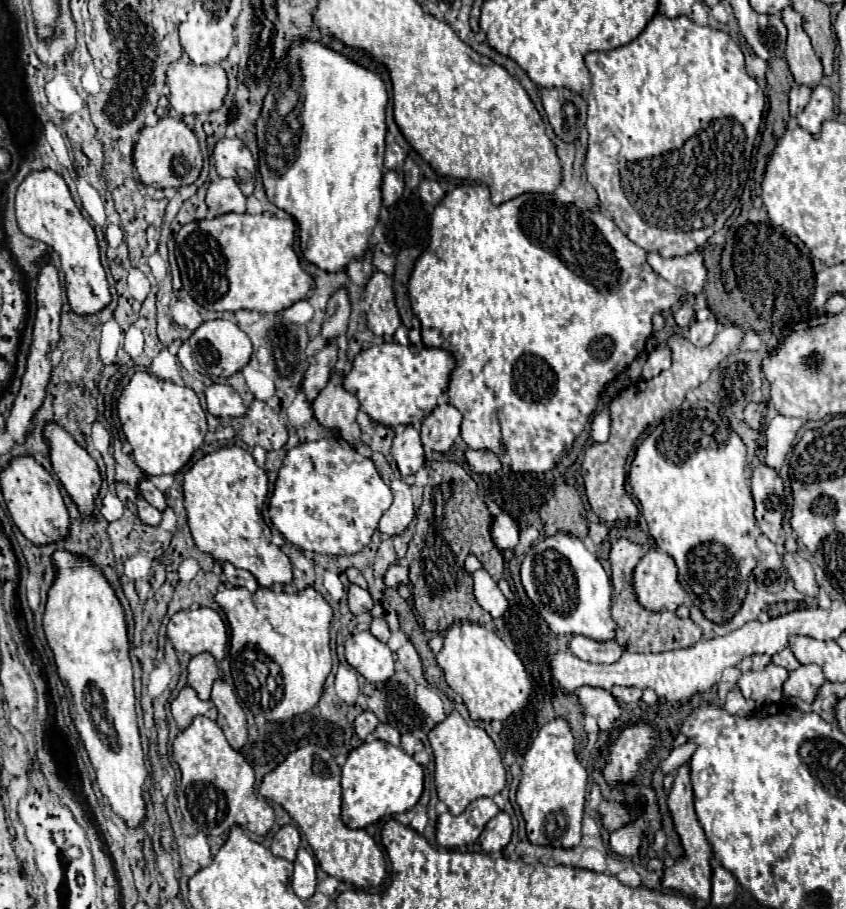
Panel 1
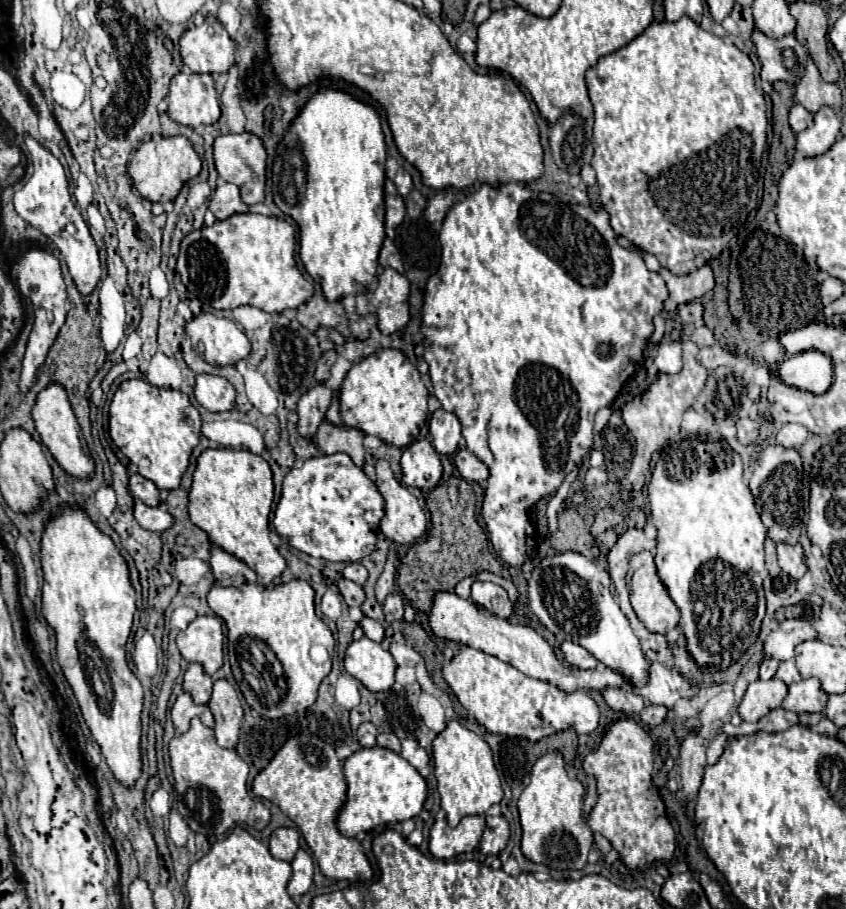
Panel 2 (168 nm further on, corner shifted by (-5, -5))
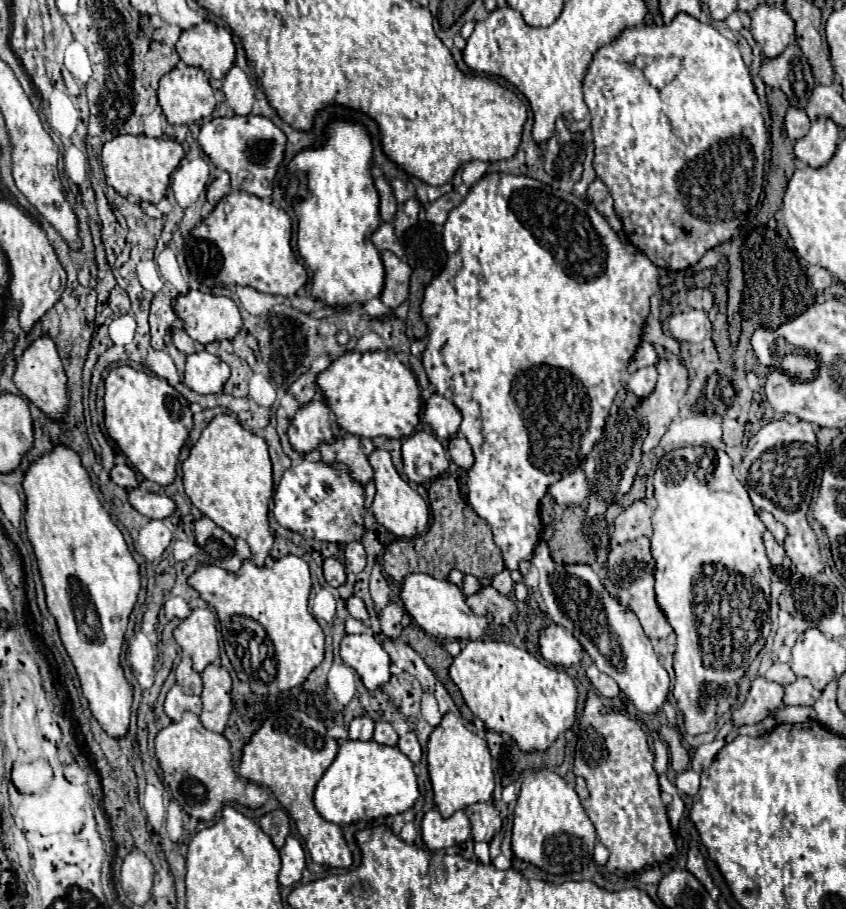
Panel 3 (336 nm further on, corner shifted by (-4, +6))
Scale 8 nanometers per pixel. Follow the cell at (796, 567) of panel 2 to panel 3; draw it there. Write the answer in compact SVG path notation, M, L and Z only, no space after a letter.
M756 509L756 515L760 517L760 521L766 525L766 529L776 537L776 541L784 543L784 537L786 537L786 529L780 521L776 521L768 511L762 511L762 509Z

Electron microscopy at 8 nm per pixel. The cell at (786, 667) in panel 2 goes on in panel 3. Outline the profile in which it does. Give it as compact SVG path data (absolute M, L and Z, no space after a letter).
M772 665L766 673L764 673L764 679L766 681L774 681L774 683L780 683L780 685L790 685L794 679L796 679L796 675L792 673L792 669L790 669L790 665Z

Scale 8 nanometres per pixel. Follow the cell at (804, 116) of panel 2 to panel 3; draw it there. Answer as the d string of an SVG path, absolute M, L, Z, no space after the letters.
M794 107L786 113L784 123L786 123L786 133L788 133L790 141L798 141L810 129L810 119L808 119L806 111L800 111L800 109L794 109Z

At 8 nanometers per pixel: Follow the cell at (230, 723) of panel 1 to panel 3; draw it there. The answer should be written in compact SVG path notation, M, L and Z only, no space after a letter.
M214 663L208 665L200 675L204 683L204 691L202 691L204 707L200 713L200 721L206 729L222 733L226 729L228 715L232 709L232 699L230 699L232 679L224 667Z

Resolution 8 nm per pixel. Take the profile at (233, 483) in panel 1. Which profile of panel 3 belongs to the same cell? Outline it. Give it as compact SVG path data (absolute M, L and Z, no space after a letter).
M216 415L202 431L188 459L182 463L184 491L192 505L198 507L224 531L242 537L252 549L252 561L264 567L264 559L272 549L272 533L268 527L268 501L272 497L272 463L266 441L246 431L236 417Z

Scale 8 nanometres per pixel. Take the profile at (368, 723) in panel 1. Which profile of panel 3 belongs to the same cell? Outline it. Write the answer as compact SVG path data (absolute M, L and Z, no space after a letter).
M356 717L348 725L348 739L354 741L370 741L374 731L374 721L370 717Z

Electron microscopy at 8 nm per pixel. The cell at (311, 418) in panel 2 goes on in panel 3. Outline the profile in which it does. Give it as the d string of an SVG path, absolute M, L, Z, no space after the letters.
M314 399L300 407L288 427L288 437L292 449L302 455L316 451L320 443L334 443L334 433L330 429L330 409L326 401Z

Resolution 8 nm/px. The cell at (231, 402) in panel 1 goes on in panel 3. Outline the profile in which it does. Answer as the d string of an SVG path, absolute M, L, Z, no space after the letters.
M198 351L198 353L190 353L186 357L186 375L184 375L184 383L202 395L210 395L210 393L218 393L224 387L224 381L228 379L228 365L208 353L208 351Z

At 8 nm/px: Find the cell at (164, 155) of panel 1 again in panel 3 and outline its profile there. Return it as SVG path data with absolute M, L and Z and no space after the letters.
M118 135L108 141L102 149L102 169L106 183L116 189L122 197L134 197L136 201L158 203L166 195L170 173L178 167L184 157L184 149L178 141L170 139L152 139L146 135Z

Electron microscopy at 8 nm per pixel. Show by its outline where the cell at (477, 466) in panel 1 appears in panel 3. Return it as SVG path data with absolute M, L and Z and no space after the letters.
M454 435L450 439L450 445L448 445L448 453L452 457L452 461L462 467L462 469L470 469L472 467L472 447L470 443L466 441L464 435Z

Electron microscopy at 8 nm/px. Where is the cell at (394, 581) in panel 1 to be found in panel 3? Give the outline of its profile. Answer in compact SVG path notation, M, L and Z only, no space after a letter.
M396 603L386 605L386 607L382 609L382 613L380 613L382 633L384 633L388 639L392 639L392 641L396 641L396 639L402 635L402 627L400 627L402 615L404 615L404 609L402 609L400 605L396 605Z

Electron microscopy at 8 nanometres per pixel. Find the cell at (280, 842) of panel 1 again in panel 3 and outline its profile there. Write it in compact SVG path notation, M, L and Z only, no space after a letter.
M284 809L270 811L270 813L262 815L258 823L260 823L260 829L272 839L274 847L280 849L280 845L284 845L284 839L290 833L290 817L286 815L286 811Z

